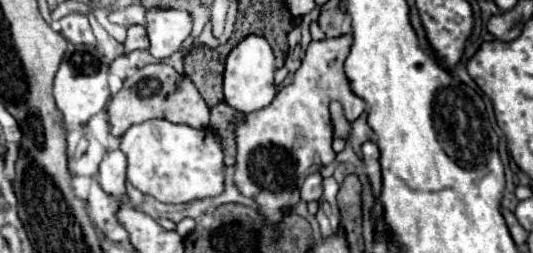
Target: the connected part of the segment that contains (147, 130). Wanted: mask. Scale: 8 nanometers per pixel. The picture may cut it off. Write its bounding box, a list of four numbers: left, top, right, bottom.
[119,120,223,204]

